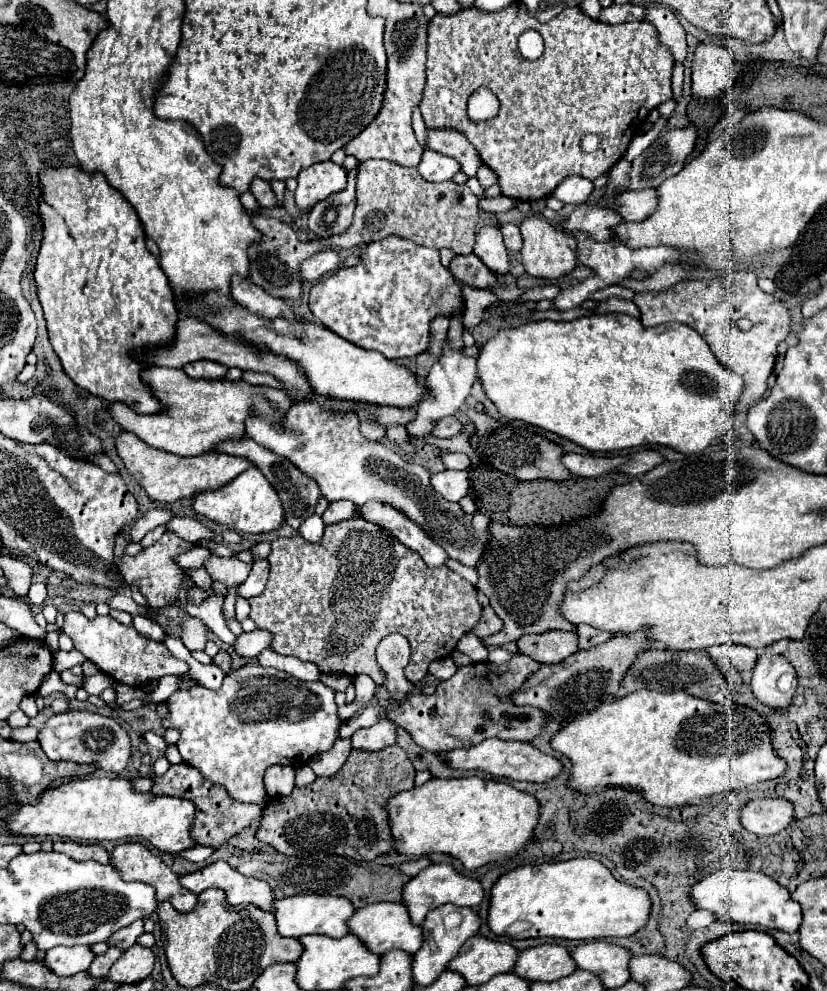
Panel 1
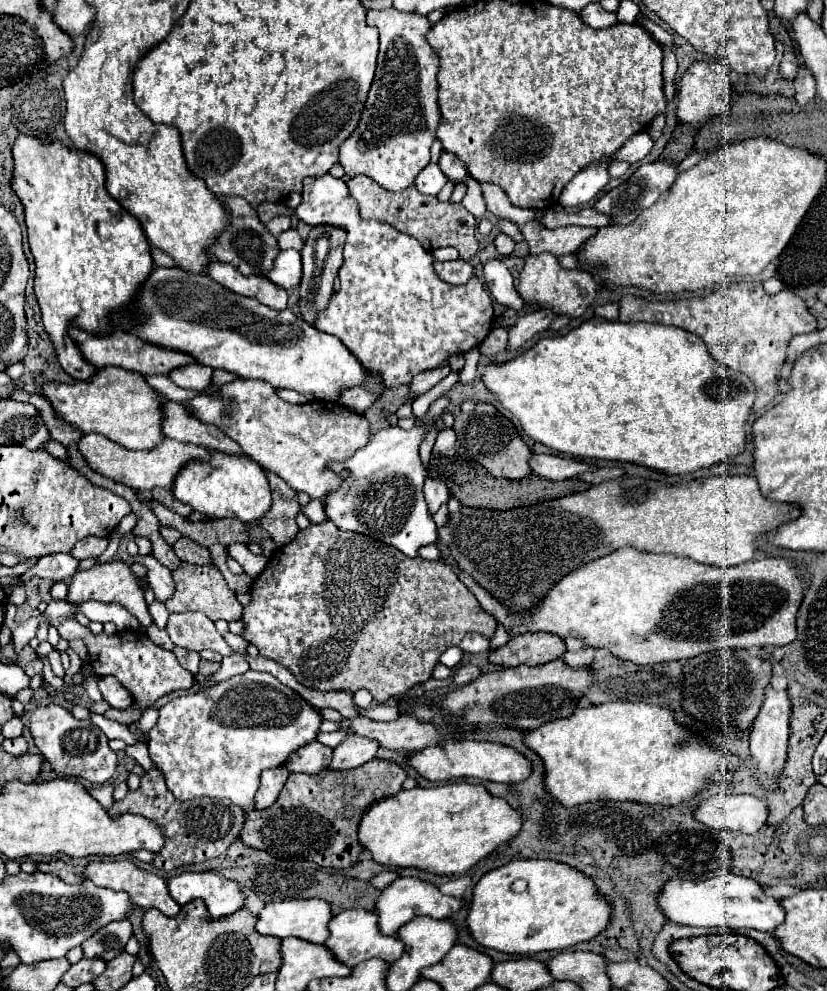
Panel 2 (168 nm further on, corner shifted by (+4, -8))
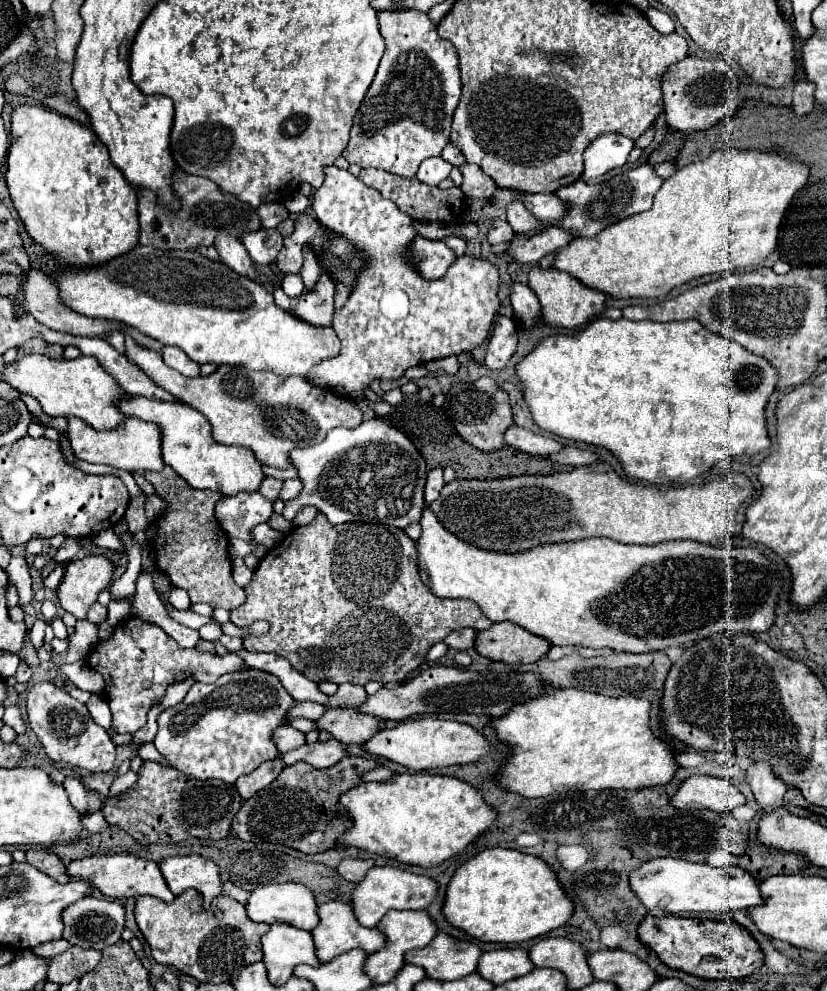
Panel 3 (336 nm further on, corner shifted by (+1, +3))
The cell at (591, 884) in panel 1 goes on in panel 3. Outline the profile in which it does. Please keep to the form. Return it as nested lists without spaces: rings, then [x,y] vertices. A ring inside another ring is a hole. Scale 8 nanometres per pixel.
[[[493,847],[457,869],[447,887],[443,913],[451,925],[479,941],[521,943],[563,927],[575,913],[575,901],[565,895],[555,869],[545,859]]]

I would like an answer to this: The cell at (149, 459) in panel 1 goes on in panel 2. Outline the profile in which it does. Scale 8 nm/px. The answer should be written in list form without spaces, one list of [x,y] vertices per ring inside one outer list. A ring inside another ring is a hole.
[[[86,434],[78,442],[78,450],[86,458],[88,466],[94,472],[98,472],[106,478],[112,478],[116,482],[122,482],[134,490],[152,490],[154,486],[172,488],[172,482],[176,478],[176,470],[180,470],[188,458],[208,458],[208,452],[204,448],[194,446],[194,444],[184,444],[184,442],[178,442],[172,438],[164,438],[152,450],[134,452],[134,450],[124,450],[124,446],[118,446],[100,434]]]

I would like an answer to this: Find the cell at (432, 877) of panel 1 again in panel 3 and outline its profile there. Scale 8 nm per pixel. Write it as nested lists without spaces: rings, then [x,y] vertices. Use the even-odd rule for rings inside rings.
[[[373,867],[367,877],[357,885],[353,893],[353,909],[359,923],[365,927],[377,927],[383,915],[391,909],[427,909],[437,897],[437,883],[431,877],[421,877],[397,867]]]

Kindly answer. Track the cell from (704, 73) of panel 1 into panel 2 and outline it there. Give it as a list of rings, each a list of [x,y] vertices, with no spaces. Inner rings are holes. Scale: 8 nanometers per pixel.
[[[694,62],[682,76],[680,88],[678,88],[678,104],[676,104],[676,118],[682,124],[702,124],[708,118],[724,116],[730,108],[730,80],[728,80],[728,68],[720,62]]]

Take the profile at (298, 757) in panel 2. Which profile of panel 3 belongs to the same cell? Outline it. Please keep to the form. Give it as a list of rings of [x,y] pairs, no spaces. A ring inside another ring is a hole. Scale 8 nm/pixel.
[[[283,725],[273,733],[273,739],[275,739],[275,745],[277,745],[279,753],[287,753],[287,751],[297,749],[305,743],[305,733],[293,729],[291,725]]]

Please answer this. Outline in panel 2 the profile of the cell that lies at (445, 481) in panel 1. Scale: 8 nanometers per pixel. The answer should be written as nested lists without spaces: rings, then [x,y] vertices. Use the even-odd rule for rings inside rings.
[[[426,478],[426,484],[424,484],[424,498],[428,502],[428,508],[432,514],[436,514],[436,510],[448,500],[450,492],[446,488],[446,484],[442,480],[432,480],[432,478]]]

